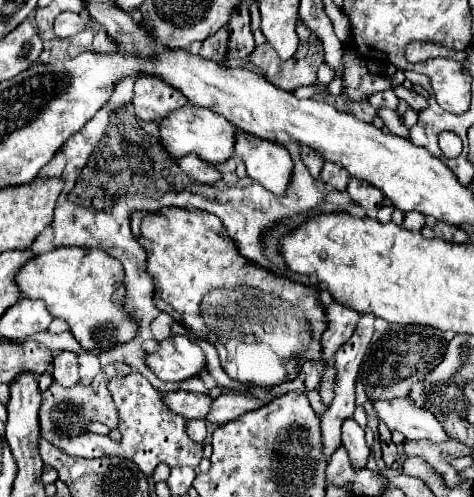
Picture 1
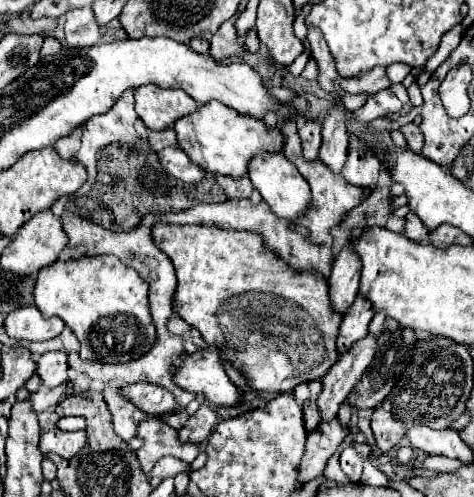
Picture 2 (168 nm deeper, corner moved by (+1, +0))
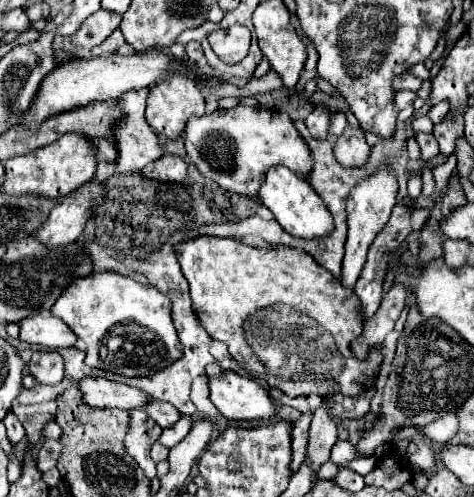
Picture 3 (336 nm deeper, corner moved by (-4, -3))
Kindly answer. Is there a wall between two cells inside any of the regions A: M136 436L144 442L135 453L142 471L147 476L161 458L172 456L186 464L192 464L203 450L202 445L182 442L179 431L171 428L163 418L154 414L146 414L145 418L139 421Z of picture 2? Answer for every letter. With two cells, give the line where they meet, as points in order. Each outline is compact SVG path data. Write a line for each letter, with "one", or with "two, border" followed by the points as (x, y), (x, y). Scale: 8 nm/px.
A: one

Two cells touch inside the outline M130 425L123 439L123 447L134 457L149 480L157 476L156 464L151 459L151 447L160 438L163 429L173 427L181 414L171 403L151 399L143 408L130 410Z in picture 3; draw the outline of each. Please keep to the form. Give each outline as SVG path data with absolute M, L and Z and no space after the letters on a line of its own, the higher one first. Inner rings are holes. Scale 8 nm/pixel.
M158 399L148 401L147 404L144 404L142 410L145 410L145 414L149 415L162 429L173 427L182 416L171 403Z
M142 408L130 410L130 425L123 439L123 447L134 457L149 480L157 476L156 464L151 459L151 447L160 438L163 429L145 414Z

